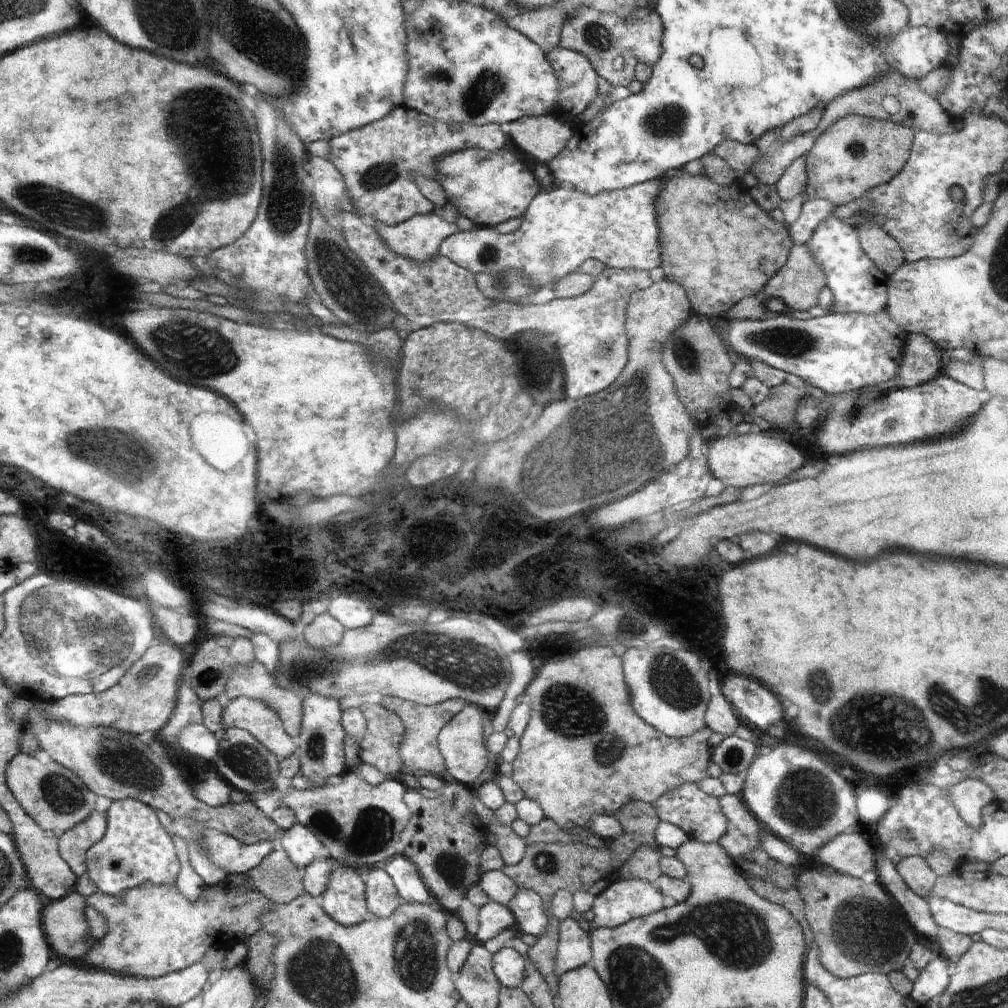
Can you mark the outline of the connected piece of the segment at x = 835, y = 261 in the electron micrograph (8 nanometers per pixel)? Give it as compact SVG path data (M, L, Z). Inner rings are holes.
M830 216L817 226L815 233L804 245L809 246L809 252L817 258L817 264L825 270L825 280L833 294L835 312L877 315L886 310L889 276L867 257L852 222Z

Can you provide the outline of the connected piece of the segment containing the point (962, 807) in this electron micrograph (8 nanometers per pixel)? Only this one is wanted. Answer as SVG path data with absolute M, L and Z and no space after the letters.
M966 778L956 786L951 784L951 790L948 793L950 792L960 816L973 827L977 827L982 822L981 812L984 805L998 800L995 792L980 779Z

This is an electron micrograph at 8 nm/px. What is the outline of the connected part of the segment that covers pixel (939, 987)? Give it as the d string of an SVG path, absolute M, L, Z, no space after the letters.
M945 957L932 959L926 967L918 971L918 978L913 982L910 998L926 1005L937 1000L950 982L950 973L946 970L948 960Z

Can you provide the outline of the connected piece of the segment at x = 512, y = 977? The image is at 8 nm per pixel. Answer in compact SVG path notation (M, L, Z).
M509 944L492 954L492 970L501 986L520 987L526 960Z

